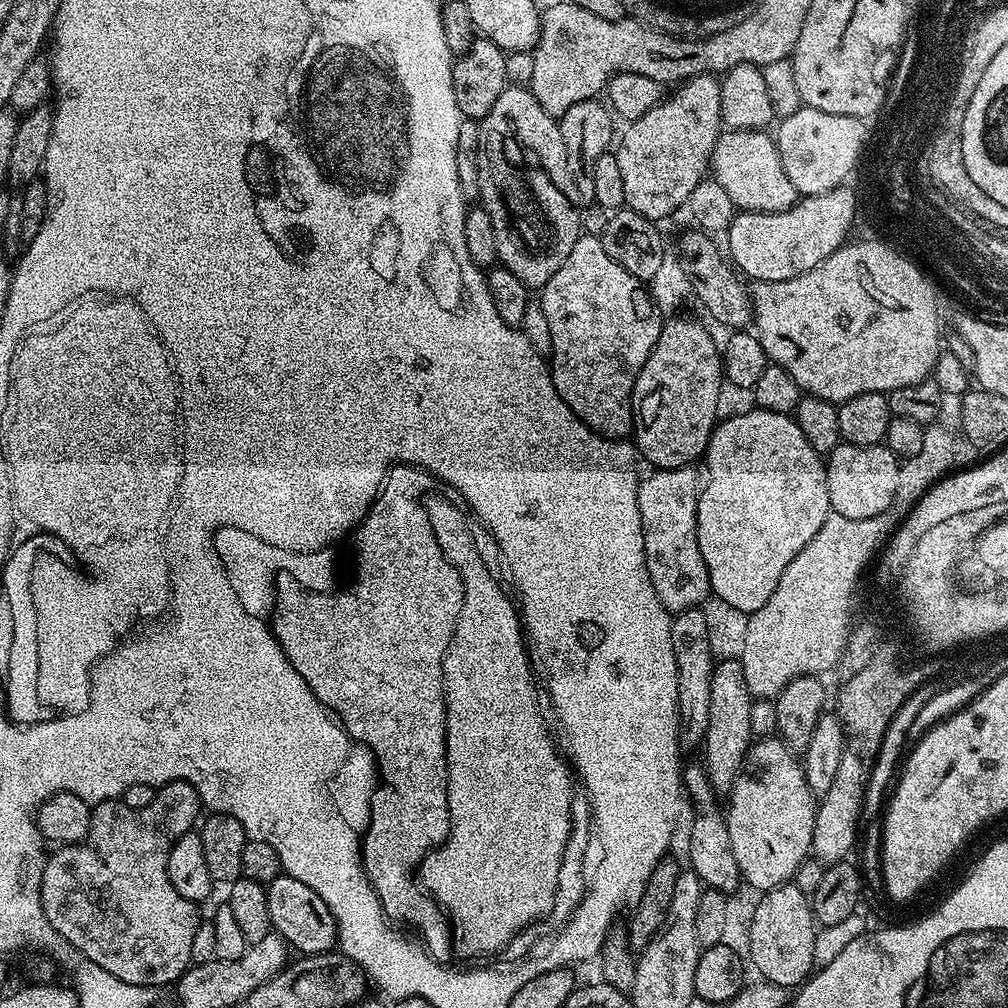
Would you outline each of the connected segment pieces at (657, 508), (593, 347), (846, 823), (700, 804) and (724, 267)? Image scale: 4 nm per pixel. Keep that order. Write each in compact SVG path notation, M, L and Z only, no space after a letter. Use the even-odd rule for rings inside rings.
M689 466L687 468L662 468L649 471L648 477L643 477L638 486L638 514L642 518L642 538L646 566L650 574L650 582L669 613L677 614L688 608L703 605L704 599L709 599L708 571L702 558L702 550L698 550L696 541L696 498L698 495L698 472Z
M582 234L538 296L550 324L554 386L562 402L600 436L624 438L632 432L634 382L662 327L662 315L644 288L606 254L599 236Z
M846 750L842 754L842 762L838 762L838 771L830 790L826 790L826 794L819 797L816 806L811 855L821 864L829 866L845 861L849 857L848 851L857 847L857 828L864 805L864 789L867 786L868 772L865 761L855 751Z
M685 763L682 768L682 788L692 799L692 808L696 811L696 817L692 820L692 829L688 832L688 860L691 871L709 889L723 890L732 894L736 887L741 887L742 877L738 870L738 862L734 862L734 850L730 846L730 830L725 813L722 811L722 804L718 799L718 793L713 788L707 770L703 763Z
M691 230L686 233L678 244L682 256L683 277L689 282L703 308L709 316L718 323L728 326L730 330L744 330L753 323L752 297L743 279L727 261L723 251L717 246L707 233ZM744 284L745 288L744 288Z

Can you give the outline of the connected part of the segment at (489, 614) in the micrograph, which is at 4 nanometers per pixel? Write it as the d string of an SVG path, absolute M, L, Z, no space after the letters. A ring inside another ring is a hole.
M431 495L427 497L424 505L428 511L428 518L437 539L437 544L440 547L440 555L443 559L448 560L449 563L452 564L454 570L460 575L461 590L458 597L458 603L460 606L458 622L454 626L452 641L446 650L446 654L444 655L444 665L442 666L442 674L444 675L444 747L448 750L448 837L444 839L444 843L441 844L437 850L426 853L424 859L420 861L418 865L418 880L422 885L423 891L427 893L431 899L435 900L446 913L447 919L455 922L457 927L457 947L460 947L460 951L487 951L488 948L495 948L497 944L503 944L504 940L507 940L508 936L512 935L513 929L519 928L520 924L524 924L524 922L531 919L532 916L540 915L540 912L544 912L545 908L548 908L548 904L551 903L552 892L550 887L555 887L555 865L558 865L560 855L560 851L557 850L557 848L563 847L564 835L567 831L568 825L568 776L565 776L564 767L561 767L560 761L556 759L556 755L553 755L552 748L548 748L548 740L544 740L544 724L546 723L546 720L536 720L536 696L532 696L532 680L528 680L528 664L524 664L524 652L520 652L520 643L526 640L526 633L522 627L522 617L518 611L517 605L514 603L511 595L508 597L507 594L500 589L500 585L502 585L501 581L491 577L489 571L486 570L485 563L481 561L481 556L477 553L477 547L475 546L476 536L474 535L474 532L471 532L471 530L468 529L469 517L467 515L464 517L463 514L460 513L459 508L456 505L451 504L450 501L440 496L430 496ZM540 848L548 848L548 853L544 853Z

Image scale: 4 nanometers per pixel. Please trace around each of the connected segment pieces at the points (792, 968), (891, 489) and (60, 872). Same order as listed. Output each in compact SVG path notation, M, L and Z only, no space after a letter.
M795 882L780 884L767 889L752 912L752 921L748 924L748 956L752 964L761 972L763 979L777 984L785 990L799 989L800 985L813 975L816 959L814 942L818 923L813 915L813 901L798 890Z
M842 442L826 456L826 486L830 494L830 509L842 518L874 518L892 507L896 500L896 491L900 485L901 461L888 449L887 444L858 446Z
M175 780L163 785L157 791L156 797L150 802L150 806L128 808L116 800L104 800L95 805L92 808L90 830L86 834L86 838L78 844L65 844L57 847L55 849L57 852L53 856L51 853L44 861L42 886L40 887L44 923L54 926L54 930L58 934L62 934L62 938L66 938L66 942L74 945L86 958L90 958L90 962L98 962L98 966L102 966L102 970L114 974L114 978L122 978L122 982L130 982L134 986L153 990L159 990L163 984L175 985L176 981L188 971L192 964L191 947L194 943L195 931L200 927L202 916L196 913L197 905L193 901L182 898L182 894L178 894L178 890L174 890L174 882L170 882L170 874L168 873L168 859L173 842L182 838L182 834L193 831L194 825L197 823L196 815L199 812L202 812L200 796L194 790L194 786L190 786L185 780Z

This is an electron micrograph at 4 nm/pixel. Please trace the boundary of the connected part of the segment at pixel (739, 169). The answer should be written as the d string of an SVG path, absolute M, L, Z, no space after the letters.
M725 131L712 150L710 172L722 186L722 190L730 194L739 211L784 212L796 205L796 187L794 182L790 182L790 178L786 178L786 170L782 170L782 158L776 149L776 141L767 131Z

